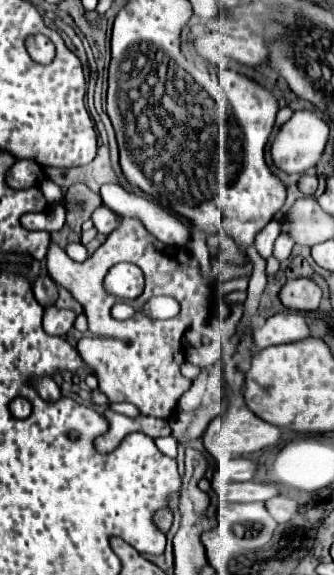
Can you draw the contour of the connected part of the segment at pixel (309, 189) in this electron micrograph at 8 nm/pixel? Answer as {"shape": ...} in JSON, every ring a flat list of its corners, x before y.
{"shape":[[307,173,299,179,299,189,303,195,313,195,315,189,317,189,317,175,313,173]]}

